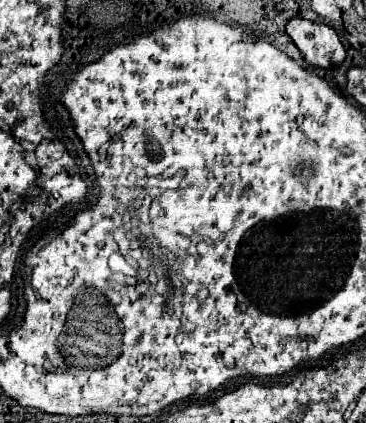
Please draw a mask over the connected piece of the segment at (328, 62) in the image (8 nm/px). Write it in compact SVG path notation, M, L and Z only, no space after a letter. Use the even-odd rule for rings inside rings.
M294 17L286 23L286 33L292 37L310 65L328 69L346 59L346 49L336 31L324 23L312 23L308 19Z

